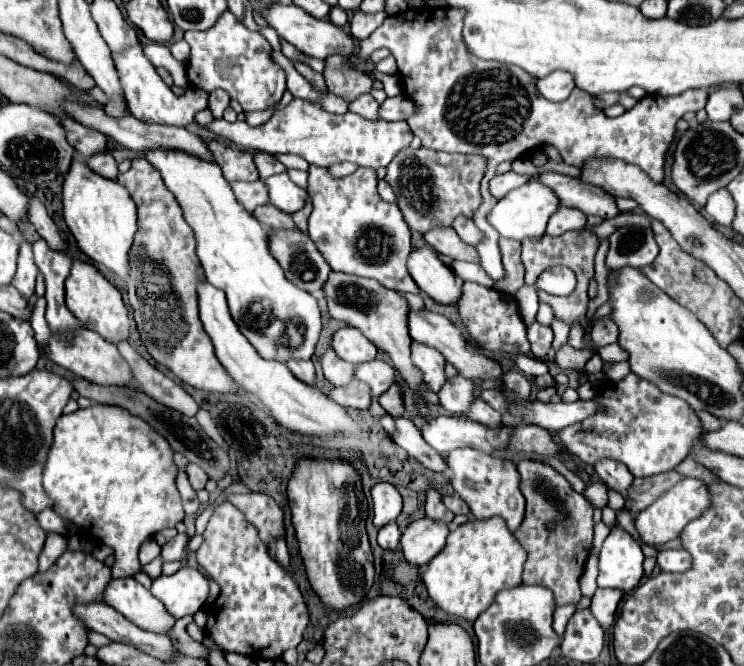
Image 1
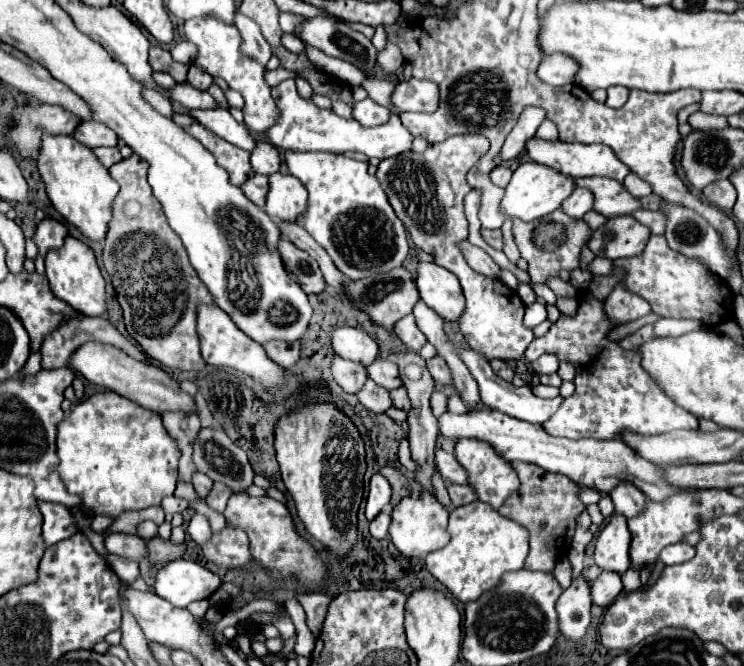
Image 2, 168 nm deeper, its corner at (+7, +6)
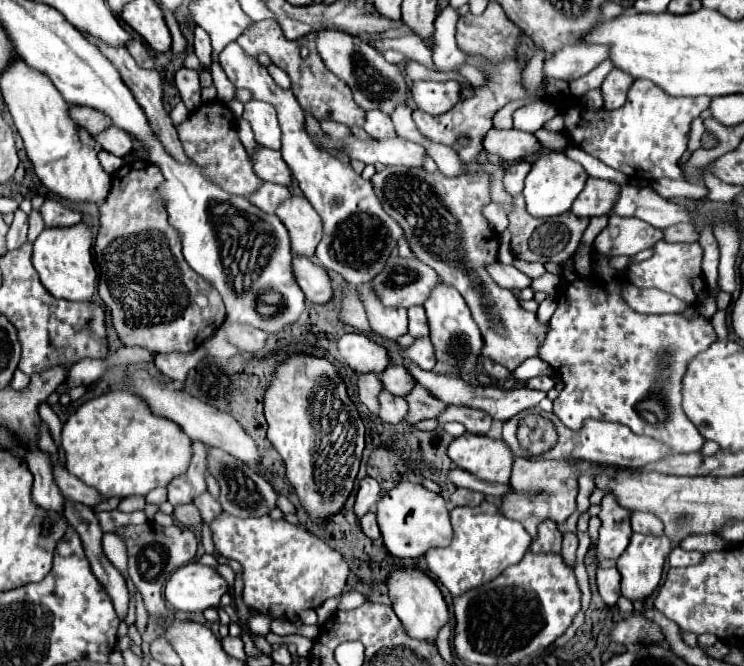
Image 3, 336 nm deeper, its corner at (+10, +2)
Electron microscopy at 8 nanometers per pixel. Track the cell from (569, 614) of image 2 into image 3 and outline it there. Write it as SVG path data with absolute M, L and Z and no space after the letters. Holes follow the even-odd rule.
M575 532L563 534L561 554L563 554L563 558L565 558L565 562L567 562L569 566L575 566L575 550L577 550L577 534L575 534Z

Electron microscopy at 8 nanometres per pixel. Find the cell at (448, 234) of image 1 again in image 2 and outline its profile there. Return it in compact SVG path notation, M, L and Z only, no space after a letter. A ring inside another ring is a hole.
M468 240L458 242L458 246L460 246L460 252L464 254L464 258L466 258L466 262L470 264L472 270L476 270L476 272L480 272L480 274L484 274L488 278L496 278L500 268L494 264L494 260L482 248L470 244Z

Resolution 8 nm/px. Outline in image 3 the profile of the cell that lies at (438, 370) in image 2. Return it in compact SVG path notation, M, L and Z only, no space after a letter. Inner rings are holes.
M415 338L415 342L405 348L405 354L423 370L431 370L435 366L435 354L429 338Z

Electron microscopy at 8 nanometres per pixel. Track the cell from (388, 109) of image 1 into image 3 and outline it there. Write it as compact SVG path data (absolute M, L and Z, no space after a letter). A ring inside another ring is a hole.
M413 82L411 98L417 108L429 114L449 112L461 98L461 84L451 82Z

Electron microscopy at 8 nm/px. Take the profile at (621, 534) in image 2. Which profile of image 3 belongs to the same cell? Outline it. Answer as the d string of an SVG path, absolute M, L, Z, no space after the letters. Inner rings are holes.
M609 494L603 498L601 502L601 528L599 528L599 546L597 546L597 554L603 556L603 558L619 558L621 552L629 546L629 540L633 536L633 530L631 530L631 512L621 508L617 504L617 498L609 498Z

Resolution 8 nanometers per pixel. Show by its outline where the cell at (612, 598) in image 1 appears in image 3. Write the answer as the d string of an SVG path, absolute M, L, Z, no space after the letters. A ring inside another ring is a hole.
M615 566L613 568L599 568L597 570L599 594L601 594L601 598L603 598L603 602L607 606L613 606L619 600L619 596L621 596L619 582L621 582L621 574L619 574L619 570Z

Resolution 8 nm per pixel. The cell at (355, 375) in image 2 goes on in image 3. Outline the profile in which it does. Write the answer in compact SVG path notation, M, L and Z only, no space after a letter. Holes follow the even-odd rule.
M375 374L359 376L359 400L361 400L373 414L377 414L377 410L379 410L377 398L379 398L379 392L381 392L381 390L383 390L383 386L381 386L379 376L375 376Z

